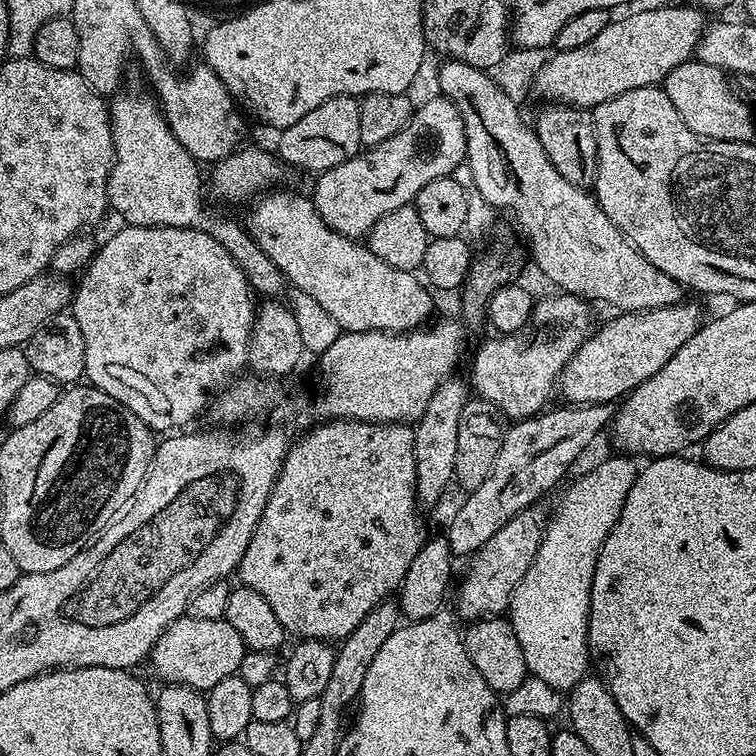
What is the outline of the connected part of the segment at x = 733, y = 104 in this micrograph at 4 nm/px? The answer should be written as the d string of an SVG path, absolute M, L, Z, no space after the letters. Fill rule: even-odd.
M690 59L682 66L674 66L662 85L665 94L674 102L674 110L690 126L693 137L709 140L751 141L752 112L732 93L729 77L720 68Z

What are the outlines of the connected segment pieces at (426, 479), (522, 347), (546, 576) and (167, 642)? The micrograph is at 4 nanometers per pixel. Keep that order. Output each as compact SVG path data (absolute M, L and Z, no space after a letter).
M449 378L447 380L439 381L439 383L436 384L436 389L430 398L430 402L426 402L426 410L422 414L422 418L417 420L414 427L412 428L412 433L414 434L414 462L416 463L414 466L414 474L416 475L416 503L421 509L424 510L434 507L435 504L447 494L448 487L453 487L454 481L456 479L456 455L458 454L458 418L462 418L462 406L468 399L470 399L469 385L465 383L465 381L464 385L462 381L456 379L457 378Z
M555 294L548 296L545 300L537 299L532 309L531 323L552 324L552 333L548 340L544 336L528 336L529 334L496 334L488 340L472 356L472 380L471 387L474 389L477 397L489 400L491 404L498 409L501 417L515 422L525 420L531 416L539 416L541 412L549 407L552 392L557 391L558 381L562 370L570 358L582 346L582 342L588 339L593 331L592 312L589 301L567 294Z
M616 454L613 460L602 461L597 468L592 468L585 476L578 477L565 490L556 513L551 513L544 529L538 554L534 562L530 562L530 570L526 570L522 582L518 582L512 601L508 604L506 616L518 638L518 646L522 646L522 658L526 658L528 675L543 680L558 693L571 692L576 683L589 675L588 611L594 570L598 554L602 550L602 542L606 542L610 530L622 514L624 499L626 494L630 494L630 486L634 486L637 471L637 461L631 455Z
M191 614L179 616L158 638L158 642L152 647L150 664L156 667L156 676L165 685L184 684L188 688L207 690L218 686L222 678L230 678L240 671L240 663L244 660L246 649L242 642L242 636L234 626L226 619L211 620L210 618L198 618Z

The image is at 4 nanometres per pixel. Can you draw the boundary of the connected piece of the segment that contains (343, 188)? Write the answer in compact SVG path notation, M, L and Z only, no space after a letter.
M436 94L433 100L417 107L412 113L410 122L394 134L394 138L386 138L386 142L375 144L372 148L364 148L354 158L342 162L342 166L334 166L330 170L319 173L315 177L316 189L310 192L312 205L318 210L322 222L330 226L342 236L353 238L367 237L369 230L386 214L398 210L402 206L412 204L422 190L422 186L434 182L443 176L452 176L456 167L465 163L466 130L462 126L462 114L454 106L454 102L443 94Z

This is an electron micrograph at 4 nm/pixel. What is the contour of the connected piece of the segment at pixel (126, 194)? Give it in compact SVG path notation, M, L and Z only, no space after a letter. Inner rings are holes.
M147 91L123 92L113 95L110 100L112 141L116 155L108 179L111 211L116 211L128 226L193 228L202 230L202 234L210 234L210 238L214 238L214 242L218 242L218 246L222 246L226 254L234 258L242 274L246 274L253 293L265 292L265 297L279 297L279 292L286 288L282 270L270 262L262 246L254 242L241 221L239 224L204 205L200 197L201 165L186 150L186 146L174 138L159 103Z

